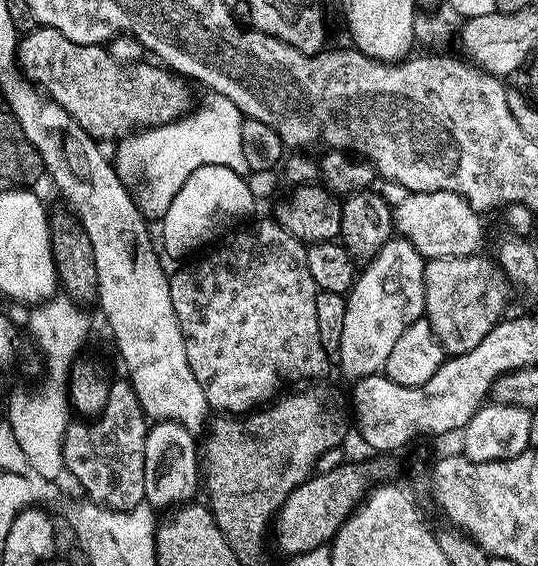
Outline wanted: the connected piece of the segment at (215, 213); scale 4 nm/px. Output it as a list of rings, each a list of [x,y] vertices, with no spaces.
[[[201,166],[193,170],[189,178],[185,178],[185,186],[181,186],[177,198],[169,202],[169,210],[165,210],[161,217],[163,246],[169,255],[183,256],[187,248],[194,246],[195,240],[207,240],[211,232],[218,230],[219,216],[227,216],[221,228],[230,233],[237,225],[248,219],[246,216],[251,212],[251,205],[253,199],[248,177],[244,173],[234,172],[225,166]]]

